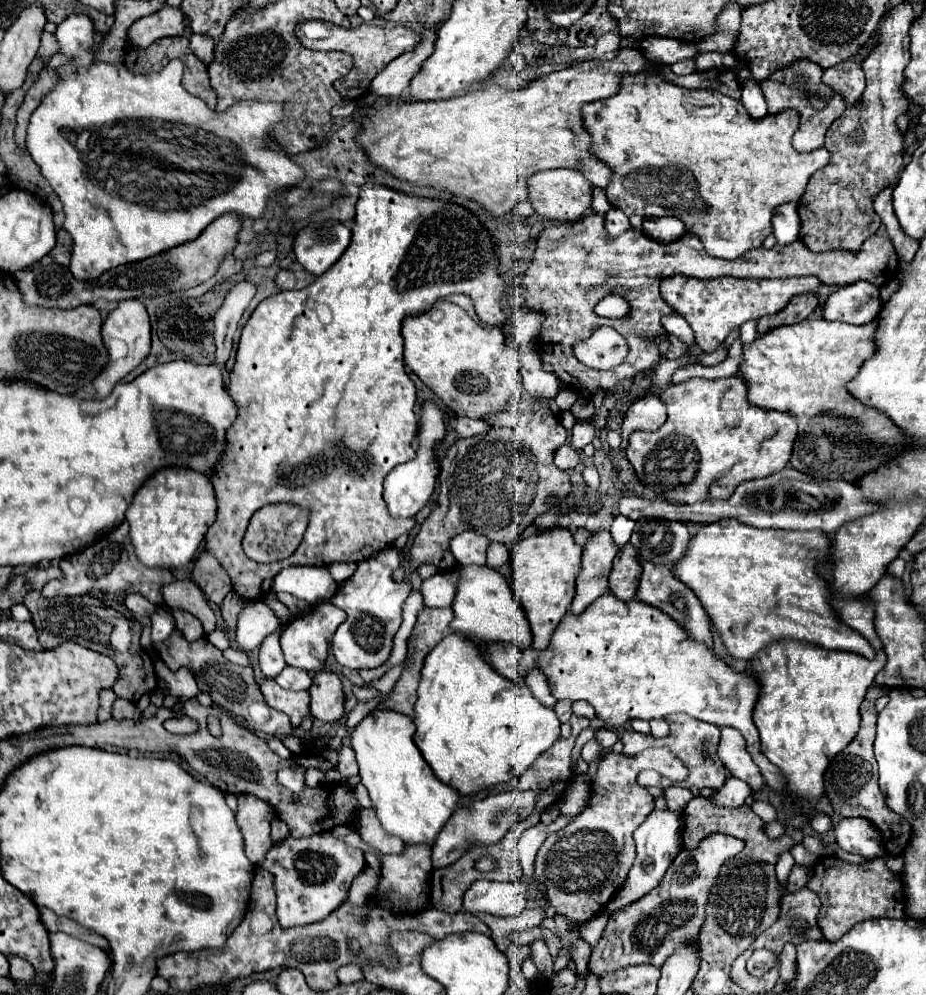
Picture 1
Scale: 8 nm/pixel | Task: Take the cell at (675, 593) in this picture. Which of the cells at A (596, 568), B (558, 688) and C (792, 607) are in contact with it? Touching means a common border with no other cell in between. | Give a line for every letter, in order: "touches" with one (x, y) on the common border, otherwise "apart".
A: apart
B: touches (675, 621)
C: touches (690, 590)

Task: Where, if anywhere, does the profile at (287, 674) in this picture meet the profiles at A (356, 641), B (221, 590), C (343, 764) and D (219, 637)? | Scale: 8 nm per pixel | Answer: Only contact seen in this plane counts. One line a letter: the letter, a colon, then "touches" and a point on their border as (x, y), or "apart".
A: apart
B: apart
C: apart
D: apart

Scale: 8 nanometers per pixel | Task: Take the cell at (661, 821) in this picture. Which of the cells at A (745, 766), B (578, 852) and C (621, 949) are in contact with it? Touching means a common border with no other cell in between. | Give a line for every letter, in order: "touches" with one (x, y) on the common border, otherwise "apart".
A: apart
B: touches (633, 860)
C: touches (652, 889)

